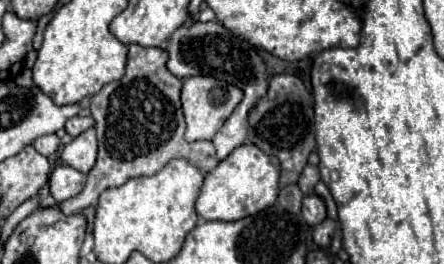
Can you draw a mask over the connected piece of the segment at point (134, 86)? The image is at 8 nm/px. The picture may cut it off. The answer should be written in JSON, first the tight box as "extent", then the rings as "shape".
{"extent":[59,44,219,214],"shape":[[[131,44],[125,76],[117,82],[105,84],[89,100],[99,140],[99,156],[93,170],[87,174],[85,188],[75,198],[59,204],[63,214],[81,214],[83,208],[97,202],[99,192],[123,186],[129,178],[153,176],[173,158],[185,158],[201,172],[211,172],[219,164],[211,142],[187,142],[183,138],[183,112],[179,102],[183,80],[167,70],[167,58],[169,56],[163,48],[143,48]]]}

